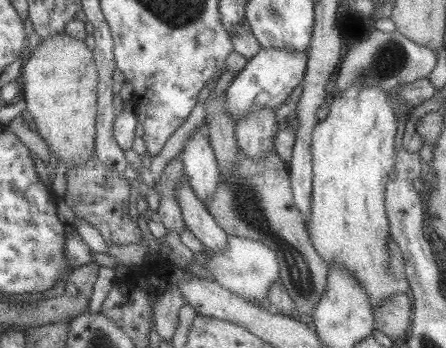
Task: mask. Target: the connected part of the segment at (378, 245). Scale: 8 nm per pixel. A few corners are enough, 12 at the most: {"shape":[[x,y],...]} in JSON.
{"shape":[[349,84],[311,134],[305,230],[374,309],[388,272],[388,92]]}

